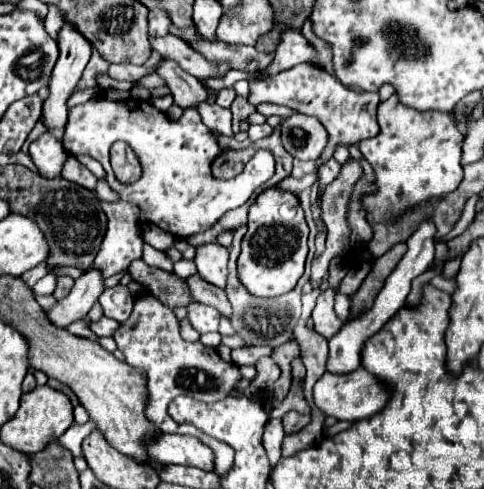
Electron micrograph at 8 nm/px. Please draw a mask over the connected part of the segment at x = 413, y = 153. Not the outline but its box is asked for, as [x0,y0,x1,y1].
[359,94,463,222]

